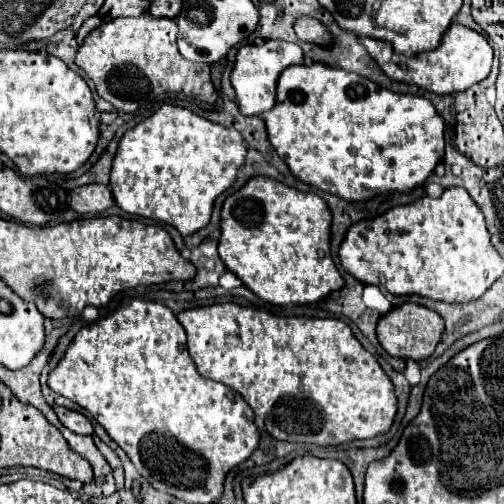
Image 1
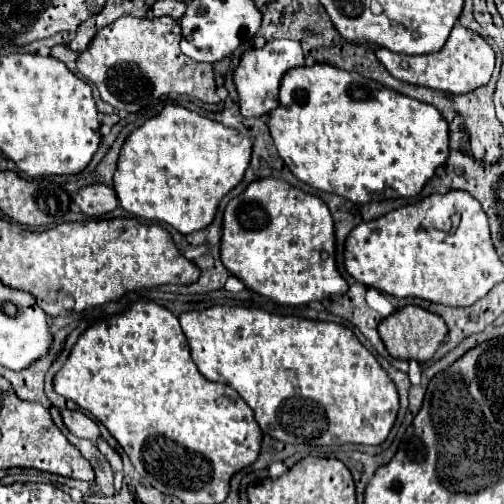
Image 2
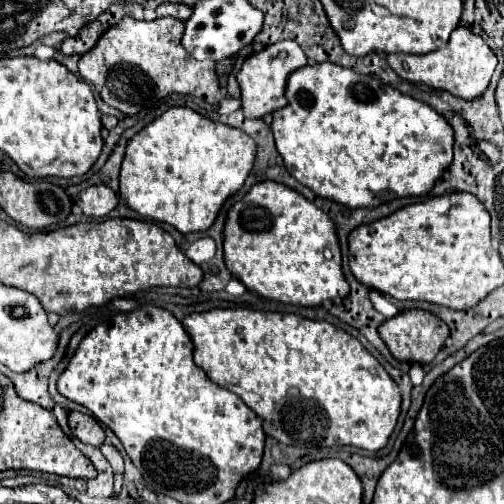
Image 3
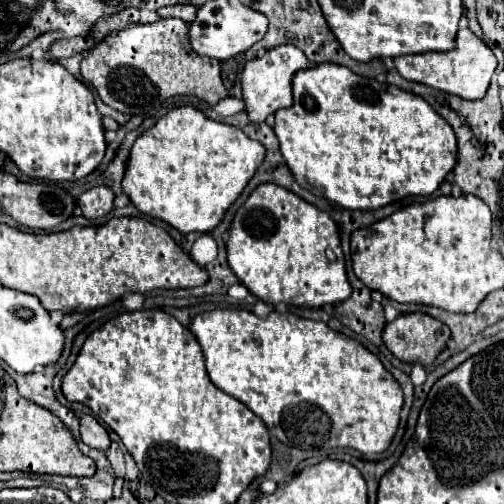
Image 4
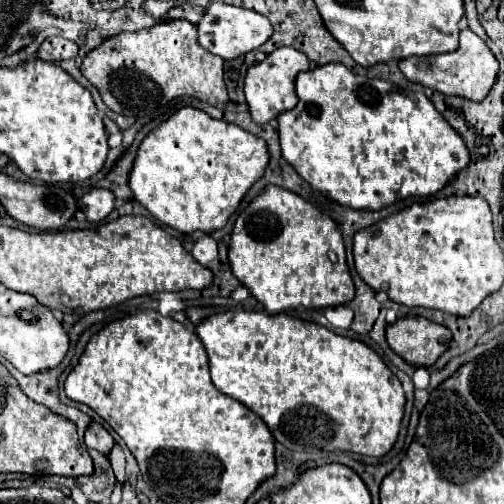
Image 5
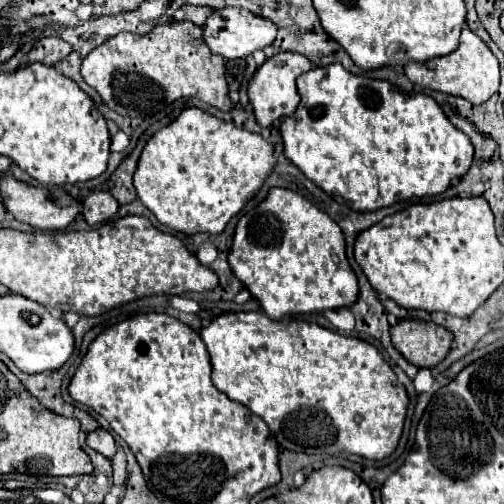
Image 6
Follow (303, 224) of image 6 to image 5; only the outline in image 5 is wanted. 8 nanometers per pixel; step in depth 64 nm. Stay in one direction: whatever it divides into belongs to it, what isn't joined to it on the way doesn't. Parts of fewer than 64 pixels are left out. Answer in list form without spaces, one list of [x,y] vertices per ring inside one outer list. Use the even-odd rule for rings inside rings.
[[[266,186],[264,192],[240,212],[232,230],[228,262],[234,276],[250,290],[250,294],[264,306],[268,314],[296,310],[298,306],[310,310],[342,306],[354,298],[354,282],[346,264],[346,250],[340,228],[328,214],[314,208],[302,196],[280,186]]]

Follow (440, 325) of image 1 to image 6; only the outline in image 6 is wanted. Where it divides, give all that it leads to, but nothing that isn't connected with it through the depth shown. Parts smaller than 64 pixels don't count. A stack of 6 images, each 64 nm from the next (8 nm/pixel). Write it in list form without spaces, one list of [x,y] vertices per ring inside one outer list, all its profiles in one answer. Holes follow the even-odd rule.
[[[398,320],[392,326],[392,344],[402,356],[418,368],[434,368],[452,346],[452,332],[432,322]]]

